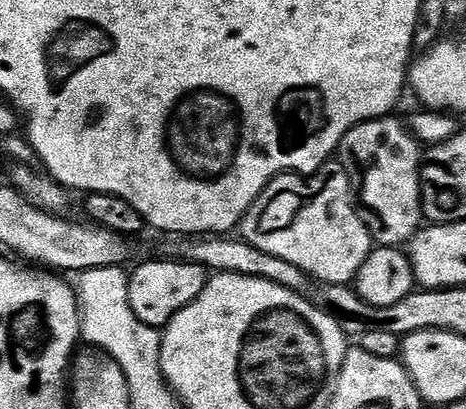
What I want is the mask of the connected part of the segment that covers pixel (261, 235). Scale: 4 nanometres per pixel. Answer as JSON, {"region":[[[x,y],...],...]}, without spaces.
{"region":[[[338,161],[327,162],[326,166],[312,175],[293,173],[277,175],[246,211],[240,224],[240,235],[256,249],[263,250],[264,253],[278,257],[282,261],[288,261],[289,265],[294,265],[319,284],[353,284],[354,278],[358,276],[360,265],[364,265],[372,250],[368,229],[364,221],[360,221],[358,211],[354,207],[348,173]]]}

